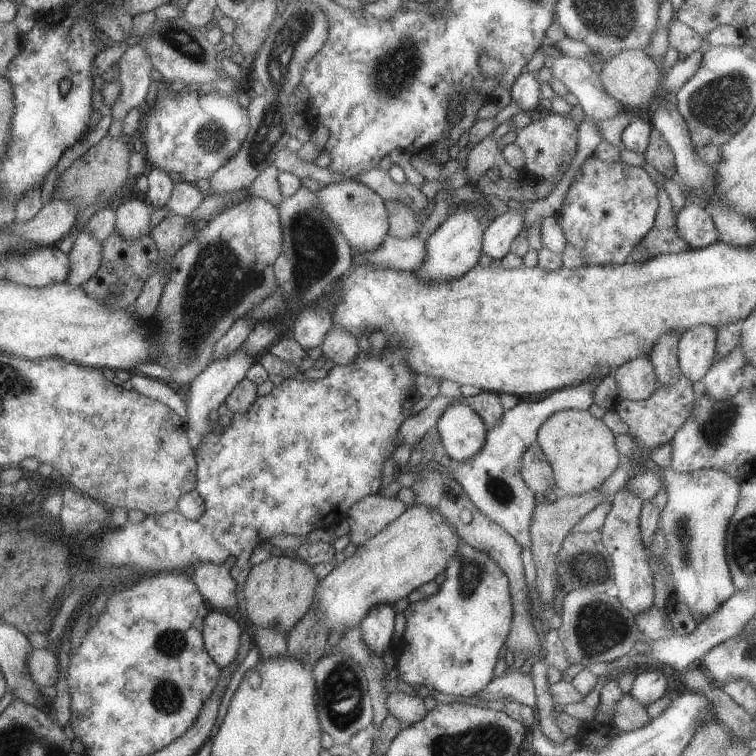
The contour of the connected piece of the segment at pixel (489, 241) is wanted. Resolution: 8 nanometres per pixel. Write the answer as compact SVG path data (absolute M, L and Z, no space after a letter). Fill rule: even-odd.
M508 209L485 226L483 234L483 251L494 260L502 260L511 252L512 241L525 226L522 215L518 211Z

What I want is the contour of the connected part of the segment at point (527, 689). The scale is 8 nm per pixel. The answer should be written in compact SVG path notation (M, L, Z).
M519 670L508 672L507 674L504 672L500 677L492 679L488 686L485 686L474 696L478 696L480 701L483 700L484 702L492 702L492 700L496 702L499 699L511 698L530 708L534 708L537 703L533 676L528 673L522 673Z

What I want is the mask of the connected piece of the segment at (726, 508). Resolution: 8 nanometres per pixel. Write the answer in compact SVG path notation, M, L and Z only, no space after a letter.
M671 466L652 470L665 480L668 494L659 528L666 535L666 558L675 584L674 597L698 611L702 618L709 617L737 591L727 563L726 543L727 528L740 498L742 481L715 468L691 473L676 472Z

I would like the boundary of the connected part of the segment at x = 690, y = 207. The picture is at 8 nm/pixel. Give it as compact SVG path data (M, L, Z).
M688 199L677 214L677 233L690 249L703 249L718 242L719 232L711 214L699 199Z

